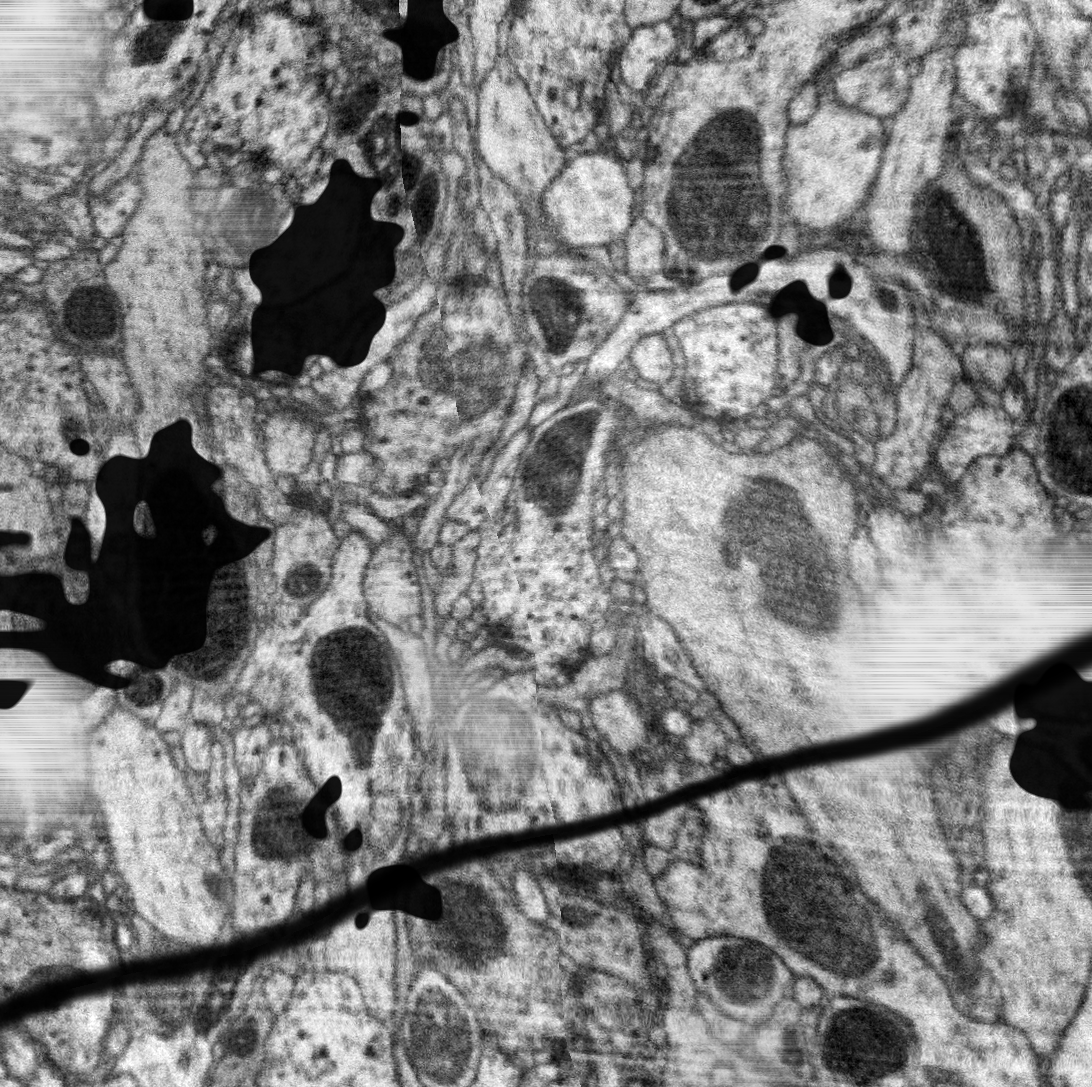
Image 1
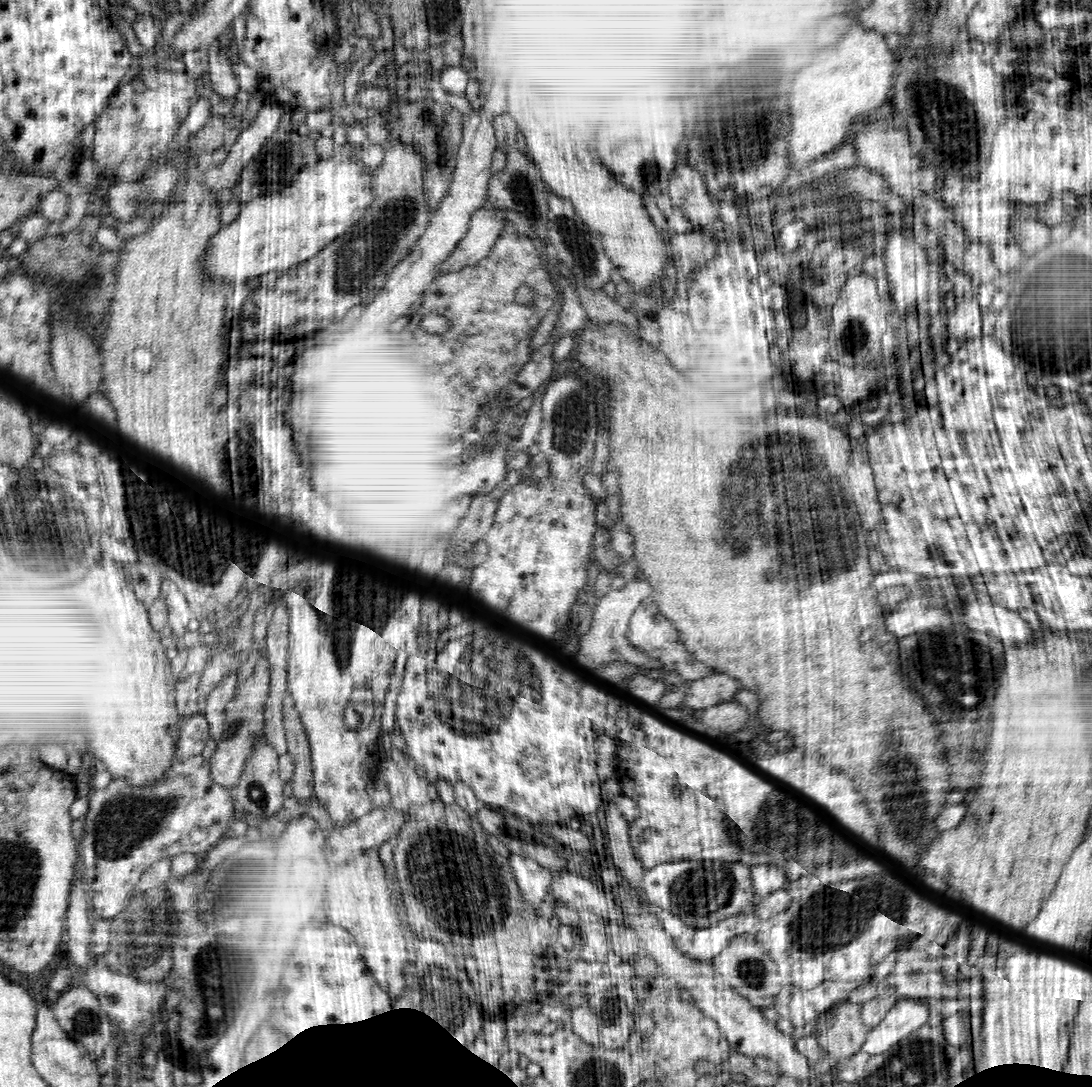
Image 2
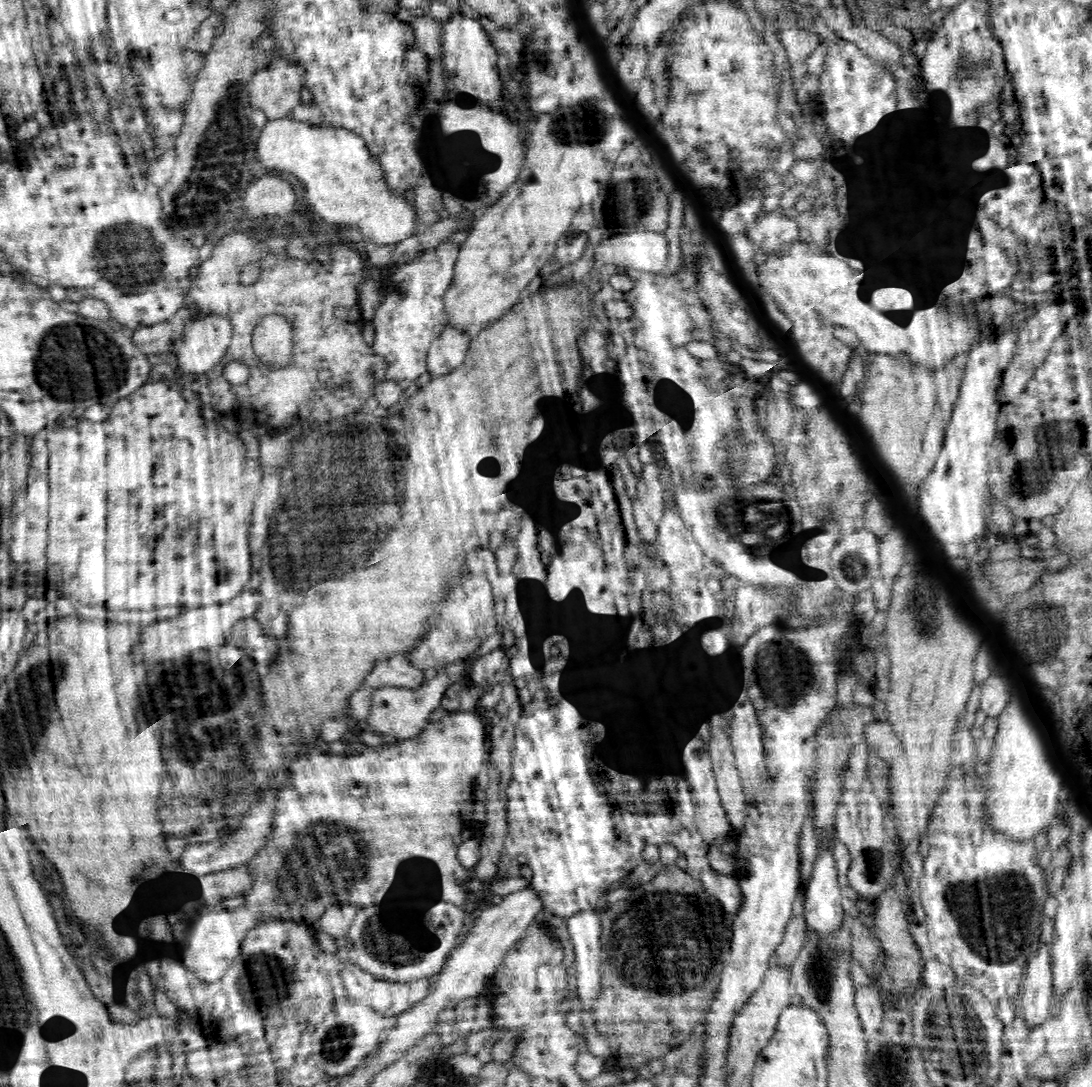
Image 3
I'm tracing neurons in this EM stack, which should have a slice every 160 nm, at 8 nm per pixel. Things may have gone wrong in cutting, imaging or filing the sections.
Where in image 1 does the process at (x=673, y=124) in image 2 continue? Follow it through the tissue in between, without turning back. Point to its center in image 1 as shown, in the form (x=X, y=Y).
(x=593, y=200)

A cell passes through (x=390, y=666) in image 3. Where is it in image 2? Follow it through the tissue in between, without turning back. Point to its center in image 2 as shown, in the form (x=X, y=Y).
(x=715, y=689)

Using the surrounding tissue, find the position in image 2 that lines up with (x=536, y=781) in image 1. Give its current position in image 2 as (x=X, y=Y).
(x=504, y=713)

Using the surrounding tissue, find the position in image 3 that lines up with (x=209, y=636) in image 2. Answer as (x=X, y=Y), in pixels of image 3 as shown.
(x=935, y=724)

